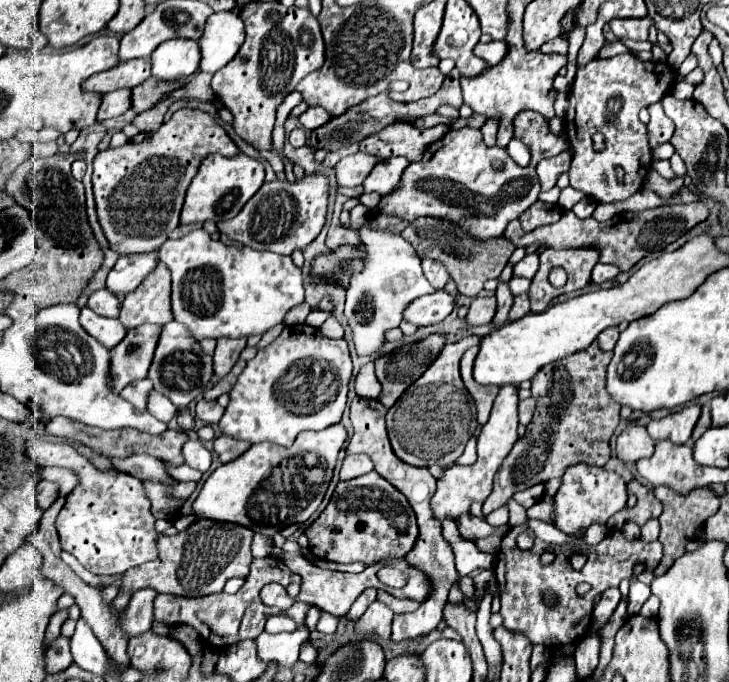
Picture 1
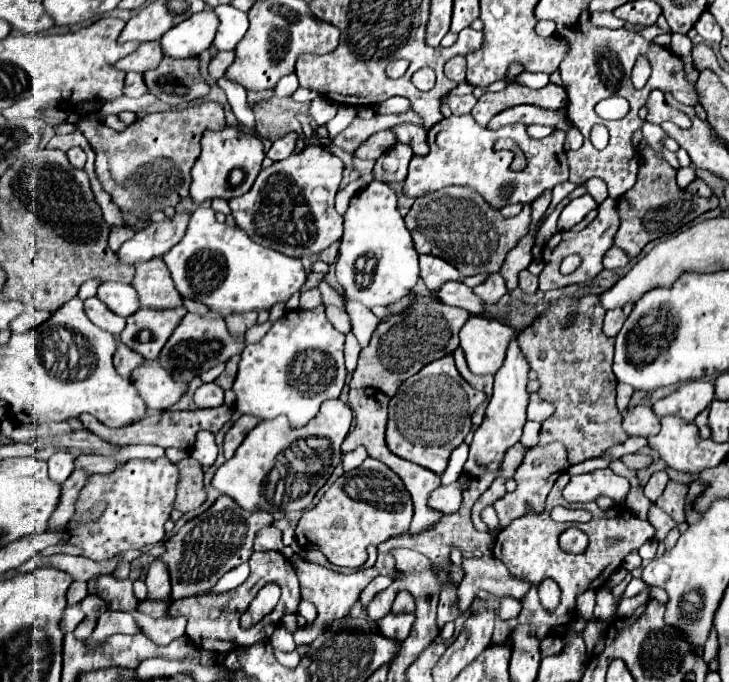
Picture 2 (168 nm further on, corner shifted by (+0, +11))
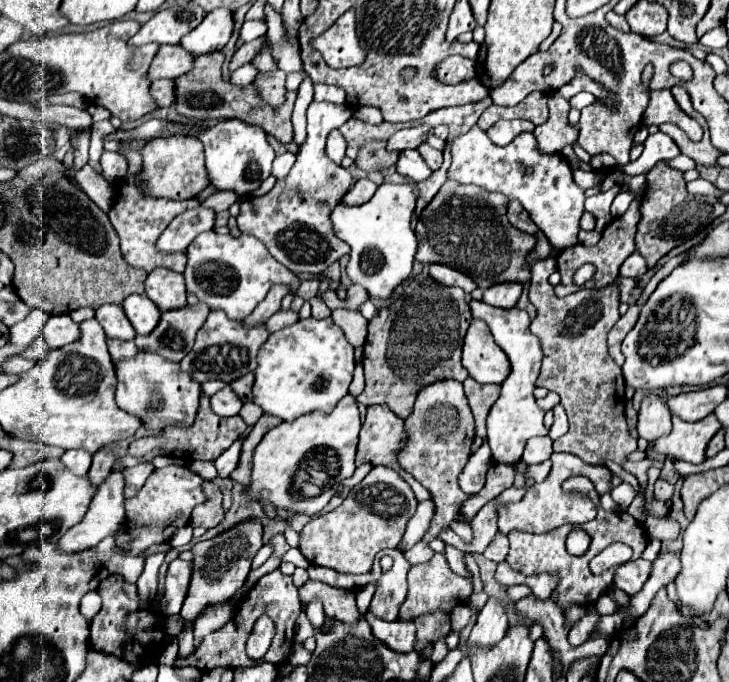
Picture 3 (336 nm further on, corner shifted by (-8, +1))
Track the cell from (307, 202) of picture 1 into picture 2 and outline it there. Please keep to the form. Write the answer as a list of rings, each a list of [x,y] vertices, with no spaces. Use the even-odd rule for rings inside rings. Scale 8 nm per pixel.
[[[310,144],[302,152],[262,170],[250,192],[230,200],[232,216],[256,244],[298,258],[318,254],[340,240],[344,232],[342,216],[334,210],[334,196],[342,180],[342,170],[342,160],[326,146]]]

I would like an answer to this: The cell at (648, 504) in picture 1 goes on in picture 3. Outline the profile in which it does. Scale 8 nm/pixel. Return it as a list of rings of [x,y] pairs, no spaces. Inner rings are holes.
[[[658,480],[656,482],[656,500],[660,500],[660,502],[668,502],[670,498],[672,498],[672,492],[674,492],[674,486],[672,484],[668,484],[668,482],[664,482],[664,480]]]

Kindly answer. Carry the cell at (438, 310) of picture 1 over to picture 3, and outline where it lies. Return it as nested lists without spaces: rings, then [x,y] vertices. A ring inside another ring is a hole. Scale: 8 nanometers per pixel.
[[[470,300],[468,304],[472,310],[472,316],[480,318],[488,324],[496,344],[510,358],[512,372],[502,382],[500,398],[496,400],[496,404],[492,406],[492,410],[488,414],[486,442],[490,444],[492,458],[496,464],[514,464],[522,458],[522,452],[524,452],[528,438],[548,434],[548,428],[544,426],[544,410],[536,404],[536,398],[534,398],[534,388],[536,388],[536,380],[540,374],[540,360],[542,360],[540,342],[530,334],[530,330],[528,330],[530,318],[524,310],[520,310],[516,306],[508,308],[508,310],[494,308],[494,306],[488,306],[486,302],[480,302],[480,300]]]

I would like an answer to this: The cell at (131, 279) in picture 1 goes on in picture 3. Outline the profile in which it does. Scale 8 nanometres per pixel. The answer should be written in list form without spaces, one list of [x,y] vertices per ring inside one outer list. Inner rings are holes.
[[[202,206],[176,216],[176,220],[172,224],[168,224],[168,228],[160,234],[160,238],[156,242],[156,248],[160,252],[166,252],[166,254],[184,252],[188,248],[188,244],[200,232],[212,230],[214,218],[216,218],[216,214],[208,208],[202,208]]]

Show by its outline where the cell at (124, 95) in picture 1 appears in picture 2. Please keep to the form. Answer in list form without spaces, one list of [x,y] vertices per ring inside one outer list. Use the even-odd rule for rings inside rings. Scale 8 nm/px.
[[[128,72],[126,74],[126,84],[124,84],[124,96],[138,98],[138,96],[142,96],[146,92],[148,92],[148,88],[144,84],[144,76],[138,74],[138,72]]]

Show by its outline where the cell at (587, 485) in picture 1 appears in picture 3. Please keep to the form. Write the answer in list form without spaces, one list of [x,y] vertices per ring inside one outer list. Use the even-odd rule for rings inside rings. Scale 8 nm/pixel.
[[[624,482],[612,490],[612,498],[614,498],[614,502],[620,504],[622,508],[628,508],[630,502],[634,500],[634,496],[636,496],[634,488],[632,488],[630,484],[624,484]]]

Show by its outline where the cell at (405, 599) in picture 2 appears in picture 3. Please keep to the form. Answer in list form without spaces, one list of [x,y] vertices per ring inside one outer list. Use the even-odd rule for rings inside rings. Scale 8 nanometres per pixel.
[[[434,612],[434,614],[424,614],[412,620],[416,624],[416,636],[418,640],[428,640],[436,642],[440,636],[450,632],[450,616],[444,612]]]

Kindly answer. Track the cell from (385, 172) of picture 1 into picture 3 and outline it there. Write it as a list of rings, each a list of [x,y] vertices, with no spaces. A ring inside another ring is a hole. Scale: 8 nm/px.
[[[404,150],[398,156],[396,162],[396,172],[412,182],[422,182],[430,176],[430,168],[426,166],[426,162],[422,160],[422,156],[418,154],[418,150]]]

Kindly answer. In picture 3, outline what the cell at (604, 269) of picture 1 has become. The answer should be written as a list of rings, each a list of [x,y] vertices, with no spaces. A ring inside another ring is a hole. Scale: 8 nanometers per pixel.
[[[634,252],[634,254],[630,254],[630,256],[626,258],[626,262],[620,266],[620,276],[622,276],[622,278],[636,278],[636,276],[642,276],[646,270],[648,270],[648,266],[646,266],[644,258],[642,258],[638,252]]]

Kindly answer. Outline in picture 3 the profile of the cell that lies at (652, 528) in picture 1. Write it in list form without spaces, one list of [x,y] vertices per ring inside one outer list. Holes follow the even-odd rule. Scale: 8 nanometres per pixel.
[[[554,452],[550,456],[552,460],[552,470],[548,474],[548,478],[540,484],[532,484],[524,498],[520,502],[508,504],[508,506],[500,506],[500,514],[498,514],[498,530],[508,534],[512,530],[522,530],[522,532],[534,532],[534,534],[544,534],[550,532],[562,524],[584,524],[588,520],[592,520],[596,516],[596,506],[580,496],[580,494],[568,494],[562,490],[562,482],[573,475],[581,475],[588,477],[597,492],[602,495],[611,491],[611,472],[604,466],[596,466],[582,462],[580,458],[576,458],[574,454],[558,454]]]

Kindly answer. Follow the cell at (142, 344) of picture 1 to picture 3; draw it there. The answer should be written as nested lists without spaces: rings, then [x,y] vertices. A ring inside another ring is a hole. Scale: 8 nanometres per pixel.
[[[204,304],[164,312],[158,326],[146,336],[136,336],[134,344],[140,350],[162,356],[164,360],[180,362],[180,358],[192,350],[196,330],[204,324],[208,312],[210,308]]]

